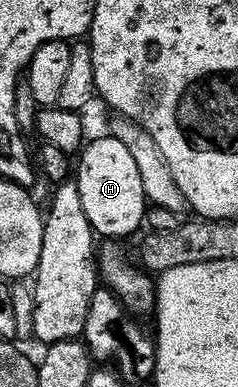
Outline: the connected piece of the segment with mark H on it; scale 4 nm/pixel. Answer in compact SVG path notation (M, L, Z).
M103 134L99 140L94 140L81 149L80 155L76 160L76 181L80 194L80 204L83 212L87 216L93 231L102 238L122 238L118 236L130 236L142 224L142 219L146 216L148 201L144 194L144 186L140 182L140 173L136 171L136 162L129 152L128 146L120 142L115 136Z

